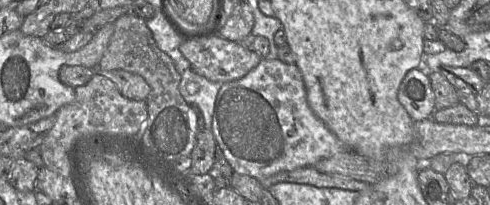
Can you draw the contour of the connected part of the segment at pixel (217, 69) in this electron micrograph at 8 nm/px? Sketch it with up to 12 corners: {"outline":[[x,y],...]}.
{"outline":[[219,35],[182,40],[195,73],[226,83],[263,59]]}

